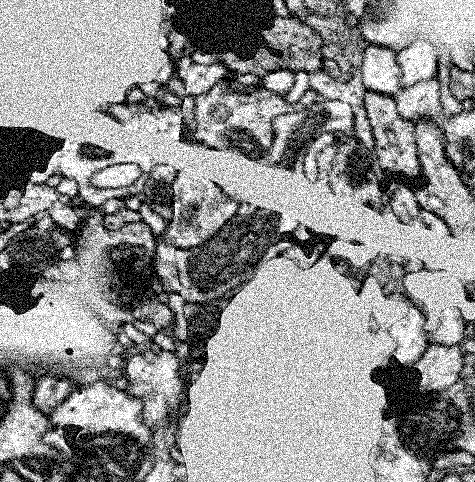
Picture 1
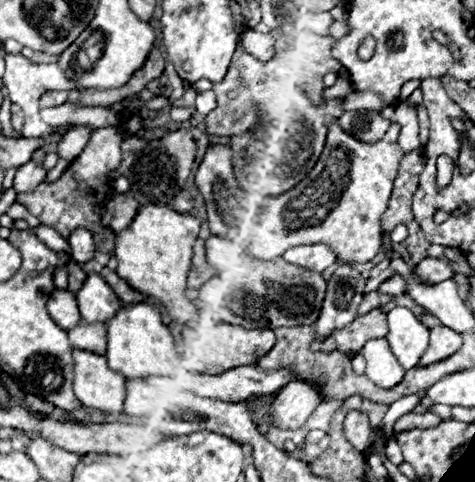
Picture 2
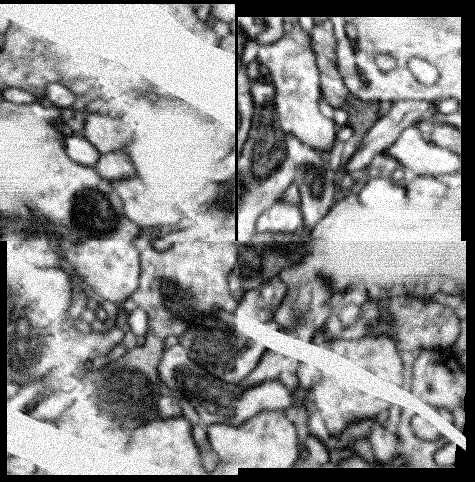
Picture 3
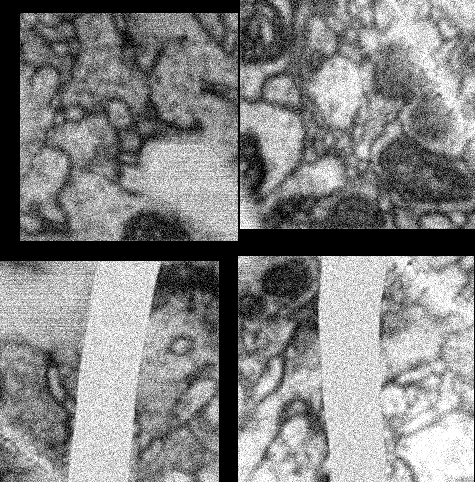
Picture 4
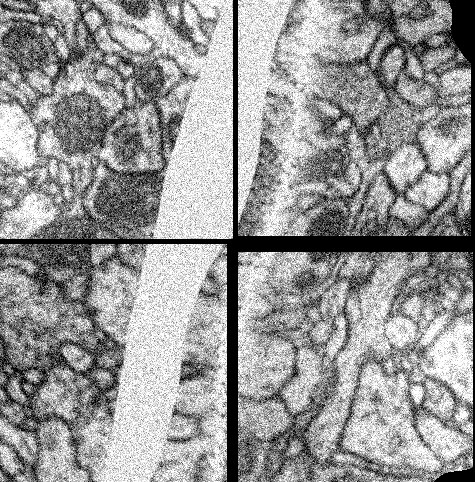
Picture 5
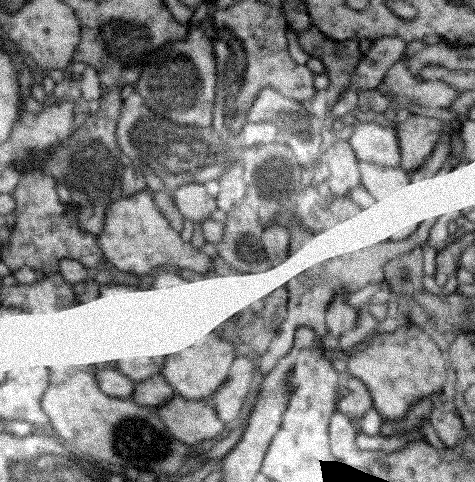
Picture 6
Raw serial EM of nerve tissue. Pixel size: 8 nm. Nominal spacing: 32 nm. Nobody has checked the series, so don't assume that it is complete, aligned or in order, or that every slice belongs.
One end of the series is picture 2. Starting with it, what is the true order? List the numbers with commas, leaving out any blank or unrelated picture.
2, 3, 6, 4, 5, 1

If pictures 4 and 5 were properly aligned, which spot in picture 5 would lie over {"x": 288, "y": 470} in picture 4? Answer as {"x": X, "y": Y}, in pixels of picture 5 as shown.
{"x": 381, "y": 414}

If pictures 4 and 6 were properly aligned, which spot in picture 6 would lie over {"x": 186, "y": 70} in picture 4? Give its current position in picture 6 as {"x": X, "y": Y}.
{"x": 138, "y": 225}

